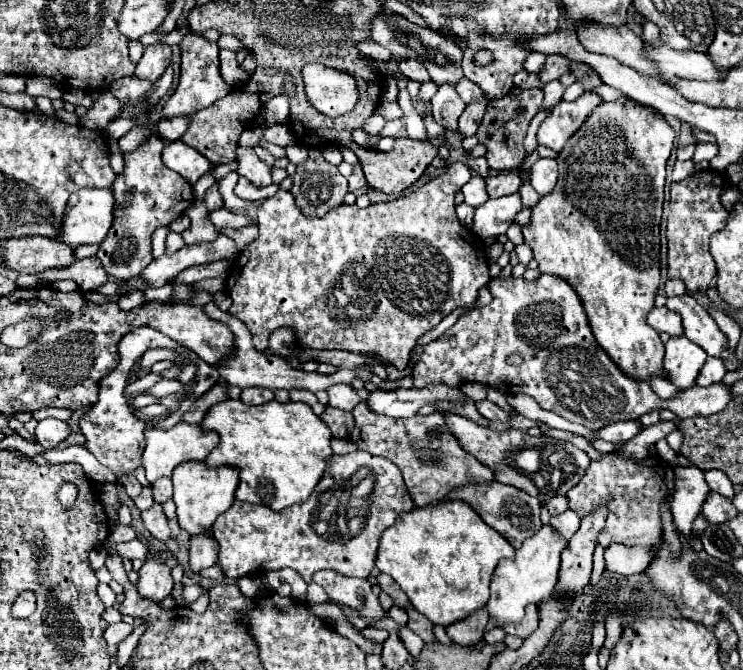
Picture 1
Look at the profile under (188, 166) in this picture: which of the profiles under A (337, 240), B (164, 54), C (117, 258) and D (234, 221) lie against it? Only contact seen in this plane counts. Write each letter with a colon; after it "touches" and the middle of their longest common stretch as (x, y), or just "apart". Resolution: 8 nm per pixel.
A: apart
B: apart
C: touches (173, 170)
D: apart

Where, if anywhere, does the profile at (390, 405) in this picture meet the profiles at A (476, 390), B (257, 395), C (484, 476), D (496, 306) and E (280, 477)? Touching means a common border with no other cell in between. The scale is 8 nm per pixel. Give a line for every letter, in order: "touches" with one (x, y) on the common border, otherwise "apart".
A: touches (462, 392)
B: apart
C: touches (386, 414)
D: touches (437, 383)
E: apart

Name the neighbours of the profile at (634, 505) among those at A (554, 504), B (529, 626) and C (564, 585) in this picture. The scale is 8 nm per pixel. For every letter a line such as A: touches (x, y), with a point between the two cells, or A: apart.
A: touches (567, 501)
B: apart
C: touches (605, 520)

